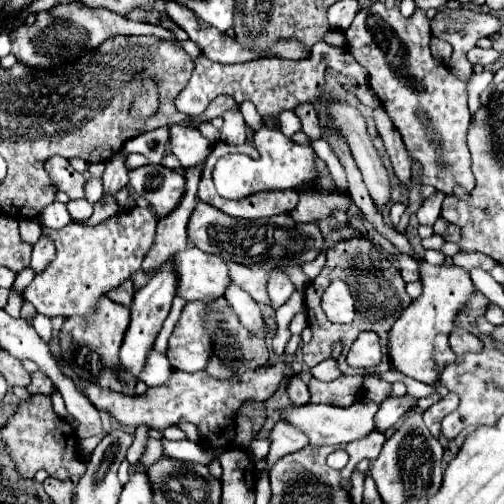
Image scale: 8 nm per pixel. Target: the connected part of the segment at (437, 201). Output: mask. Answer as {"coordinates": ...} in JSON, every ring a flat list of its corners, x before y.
{"coordinates":[[436,192,434,196,430,196,426,200,426,204,416,212,416,217,420,224,428,224,432,226,434,220,440,216,440,206,442,206,442,200,446,198,444,192]]}

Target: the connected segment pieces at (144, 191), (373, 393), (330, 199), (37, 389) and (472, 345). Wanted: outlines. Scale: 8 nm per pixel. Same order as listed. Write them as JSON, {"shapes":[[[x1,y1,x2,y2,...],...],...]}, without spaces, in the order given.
{"shapes":[[[148,164,130,170,130,186,142,196,156,216,170,214,184,194,184,176,180,170,164,168,162,164]],[[364,376,364,394,376,404,380,404,384,398,388,398,390,384,378,376]],[[316,192,316,196,300,198,294,212,286,212,286,216,294,218,296,222,316,222,324,216,330,216,334,208,346,210,348,208,348,198,338,194,338,192,332,192,332,194]],[[38,370,38,372,30,374,30,384,26,386,26,390,30,394,52,394,54,384,52,384,52,380,44,372]],[[456,326,450,334,450,346,456,354,466,354,466,352,480,352,484,348,484,342,478,336]]]}

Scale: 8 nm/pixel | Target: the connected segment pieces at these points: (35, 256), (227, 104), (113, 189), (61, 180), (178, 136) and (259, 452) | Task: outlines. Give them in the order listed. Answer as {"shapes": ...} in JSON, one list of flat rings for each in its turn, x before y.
{"shapes":[[[40,236,40,240,34,244,34,250,32,250,32,270,34,272,42,272,46,268,46,264,50,264,50,260,54,258,54,242,52,240,46,240,46,236]],[[218,96,202,114,202,120,212,120,214,116,222,116,228,110,238,110,238,104,232,100,232,96]],[[116,154,106,162,106,170,102,176,102,186,104,186,104,196,114,198,120,188,128,184,128,168,124,166,124,154]],[[52,156,44,168,56,190,66,192,70,198,84,198,84,176,76,172,66,158]],[[172,124,168,132,170,132,170,150,178,156,182,168,206,162,212,150,212,142,206,140,194,126]],[[268,438,264,439,254,439,248,448,250,453,258,460,264,458,270,448,270,440]]]}

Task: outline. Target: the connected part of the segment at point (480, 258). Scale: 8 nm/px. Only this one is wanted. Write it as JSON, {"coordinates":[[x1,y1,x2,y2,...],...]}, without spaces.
{"coordinates":[[458,252,452,262,456,266,462,266,464,270,470,270,474,266,478,266,478,268,494,268,496,266,496,262,482,252]]}

